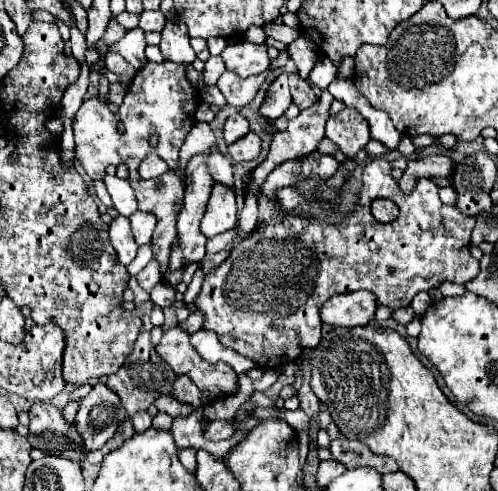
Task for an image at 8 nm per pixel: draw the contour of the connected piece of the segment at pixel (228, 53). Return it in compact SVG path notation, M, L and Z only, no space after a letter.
M241 41L241 43L231 43L225 47L221 53L227 71L233 71L241 77L249 75L259 75L269 69L269 57L267 57L267 45L261 43L251 43L251 41Z

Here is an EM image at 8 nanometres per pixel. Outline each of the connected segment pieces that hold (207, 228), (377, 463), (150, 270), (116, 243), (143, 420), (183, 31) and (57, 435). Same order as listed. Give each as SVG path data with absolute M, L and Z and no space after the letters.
M213 183L207 211L201 221L201 231L205 233L205 237L215 237L235 225L237 225L237 209L233 187Z
M339 437L335 441L331 441L331 453L333 457L343 463L347 469L357 469L357 467L373 467L379 469L379 473L391 473L397 471L397 463L391 457L379 457L375 453L371 453L371 449L367 445L363 445L363 441L351 441L347 437Z
M153 261L137 275L137 283L141 289L145 289L147 293L153 291L153 287L159 283L159 265L155 265Z
M125 215L115 217L109 227L109 237L111 237L111 243L117 251L117 261L121 265L129 265L137 255L137 243L131 233L129 217L125 217Z
M143 411L143 413L135 413L135 415L133 415L133 427L135 427L137 433L147 431L147 429L151 427L151 415L149 415L147 411Z
M169 21L161 31L161 55L177 65L189 65L197 57L189 45L187 27L183 21Z
M33 403L29 409L29 443L35 449L41 449L45 455L65 457L71 461L85 459L83 435L77 429L77 423L69 423L63 417L63 411L51 403Z

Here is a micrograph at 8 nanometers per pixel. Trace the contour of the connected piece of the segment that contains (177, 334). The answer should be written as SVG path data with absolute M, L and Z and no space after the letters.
M179 327L163 333L157 351L177 375L187 373L199 389L209 389L215 397L227 397L235 393L237 373L225 363L207 363L189 343L189 333L181 331Z

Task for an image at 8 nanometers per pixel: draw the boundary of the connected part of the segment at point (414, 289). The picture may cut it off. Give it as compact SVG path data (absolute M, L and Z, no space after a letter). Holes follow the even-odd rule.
M373 159L371 163L367 163L365 171L363 171L363 191L361 191L361 197L359 197L359 207L355 209L355 213L351 217L347 217L347 225L329 225L325 221L303 221L303 219L293 219L293 217L281 217L279 215L279 203L269 203L265 195L259 193L259 221L261 223L267 223L267 225L259 225L257 231L253 231L245 241L237 241L229 253L229 257L219 265L215 267L213 271L207 273L205 281L203 281L203 287L195 299L195 305L197 305L197 311L203 315L203 329L207 331L215 331L219 341L241 353L243 357L251 359L257 363L257 367L261 369L281 369L285 367L287 363L293 363L299 359L303 347L315 347L319 343L319 335L321 335L321 307L325 305L325 301L329 301L333 295L337 293L351 293L351 291L359 291L359 289L367 289L367 291L373 291L379 305L389 305L391 309L399 309L399 307L407 307L411 301L409 301L409 287L411 287L411 299L419 293L419 291L429 291L429 287L439 287L441 281L453 281L453 283L467 283L471 279L475 279L475 275L479 273L479 261L471 257L469 253L469 239L471 239L471 231L475 227L475 219L471 217L463 217L463 213L459 213L459 209L455 207L449 207L445 203L441 203L439 199L439 187L431 181L431 179L419 179L415 181L415 187L411 193L403 193L403 189L399 187L399 183L393 179L391 175L391 165L385 161L385 159ZM373 199L389 199L393 201L397 207L399 207L399 217L393 221L393 223L381 223L377 221L373 215L371 215L371 201Z

